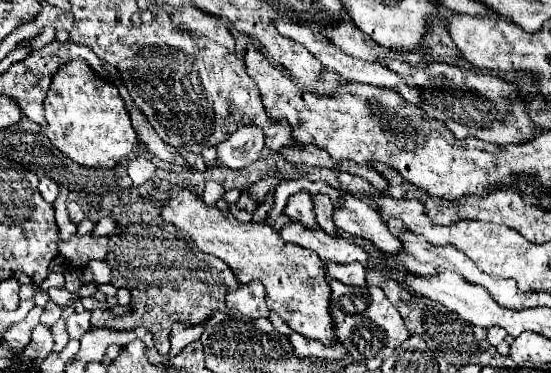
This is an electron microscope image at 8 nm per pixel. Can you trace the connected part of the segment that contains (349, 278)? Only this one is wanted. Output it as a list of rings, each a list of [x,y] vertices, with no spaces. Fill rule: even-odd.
[[[326,264],[330,278],[336,278],[350,286],[366,286],[366,274],[364,268],[358,264]]]

